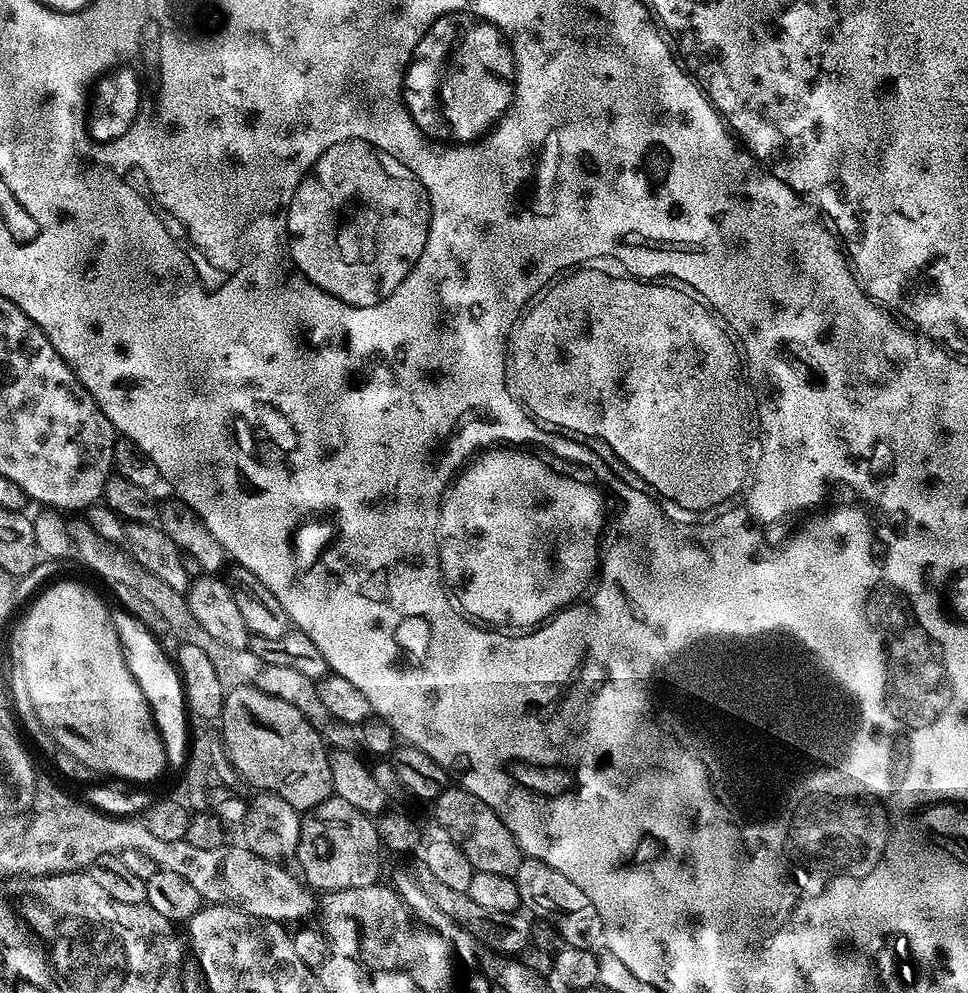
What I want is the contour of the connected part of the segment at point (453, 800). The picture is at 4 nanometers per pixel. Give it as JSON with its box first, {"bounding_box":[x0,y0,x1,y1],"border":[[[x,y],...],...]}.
{"bounding_box":[434,786,522,877],"border":[[[449,786],[442,790],[442,794],[438,794],[434,808],[437,822],[444,827],[443,835],[453,840],[462,850],[462,854],[470,858],[472,868],[486,874],[515,877],[522,859],[518,842],[514,834],[506,830],[506,822],[502,822],[502,818],[498,818],[498,814],[494,814],[494,810],[490,810],[490,806],[482,802],[482,798],[470,794],[470,790],[465,788]]]}

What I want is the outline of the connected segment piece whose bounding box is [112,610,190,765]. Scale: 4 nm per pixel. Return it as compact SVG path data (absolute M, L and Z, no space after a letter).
M116 610L112 612L114 634L118 634L118 642L122 646L122 654L134 682L142 690L148 708L152 711L152 719L156 722L156 729L164 740L164 754L169 765L181 764L186 760L186 753L190 748L190 727L188 728L189 713L184 703L184 686L180 682L180 673L177 672L173 657L169 655L160 641L138 618L129 612Z

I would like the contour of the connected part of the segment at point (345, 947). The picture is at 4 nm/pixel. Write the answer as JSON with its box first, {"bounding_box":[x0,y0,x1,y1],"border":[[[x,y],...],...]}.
{"bounding_box":[318,882,418,973],"border":[[[384,882],[323,893],[318,900],[318,916],[319,912],[318,924],[328,938],[331,951],[337,956],[354,958],[373,973],[396,970],[400,961],[412,958],[418,950],[413,941],[417,929],[412,925],[410,909],[395,887],[387,888]]]}

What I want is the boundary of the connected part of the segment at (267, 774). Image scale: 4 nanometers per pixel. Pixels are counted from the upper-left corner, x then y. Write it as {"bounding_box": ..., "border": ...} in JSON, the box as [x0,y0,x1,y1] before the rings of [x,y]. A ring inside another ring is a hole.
{"bounding_box":[218,684,333,814],"border":[[[245,684],[241,688],[233,688],[224,697],[224,712],[218,721],[219,727],[224,727],[222,739],[228,759],[232,761],[237,777],[241,781],[253,784],[256,790],[271,794],[290,802],[290,806],[303,814],[323,800],[333,795],[332,767],[328,761],[329,745],[323,736],[306,722],[306,718],[290,702],[282,702],[270,694],[262,694],[257,688]]]}

